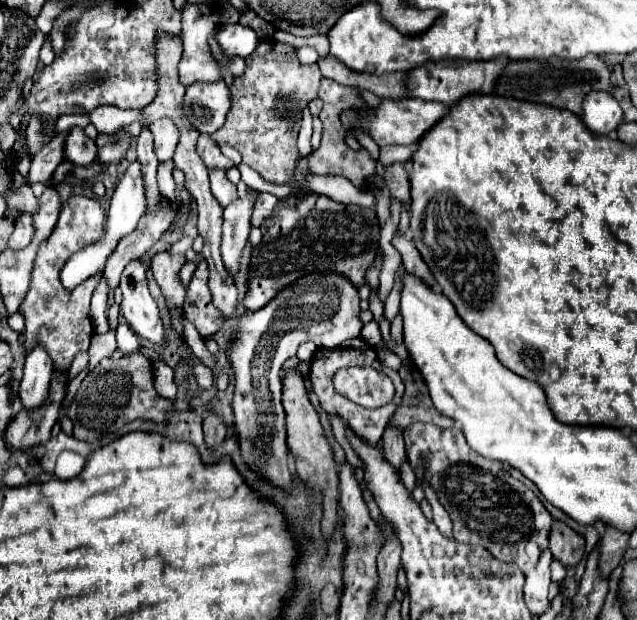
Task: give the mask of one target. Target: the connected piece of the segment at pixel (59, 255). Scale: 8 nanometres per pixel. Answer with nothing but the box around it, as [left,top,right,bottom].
[19,196,105,372]

